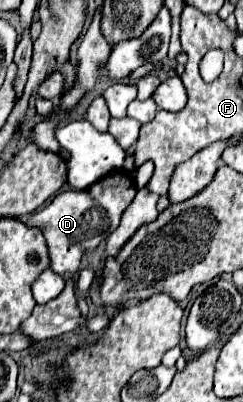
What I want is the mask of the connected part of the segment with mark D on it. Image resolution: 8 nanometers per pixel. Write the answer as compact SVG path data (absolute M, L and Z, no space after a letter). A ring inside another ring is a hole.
M114 171L100 179L96 185L92 185L90 189L84 191L70 189L58 193L50 201L50 205L32 213L26 223L42 229L50 251L50 269L66 279L72 277L80 267L82 255L86 251L94 251L102 241L108 239L108 233L112 233L120 225L122 211L134 199L134 195L136 195L134 179L126 171Z

